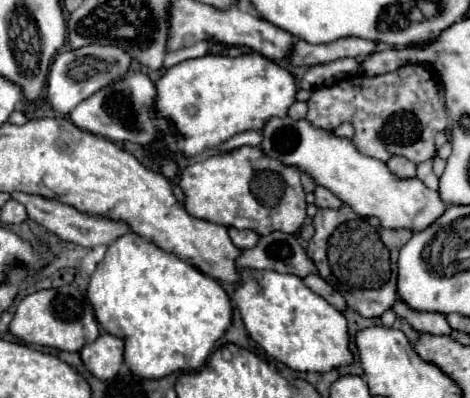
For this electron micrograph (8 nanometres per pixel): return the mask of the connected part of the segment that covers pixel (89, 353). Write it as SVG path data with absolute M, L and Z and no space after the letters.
M102 334L96 342L84 346L80 356L90 374L100 380L112 380L124 362L124 342L112 334Z

